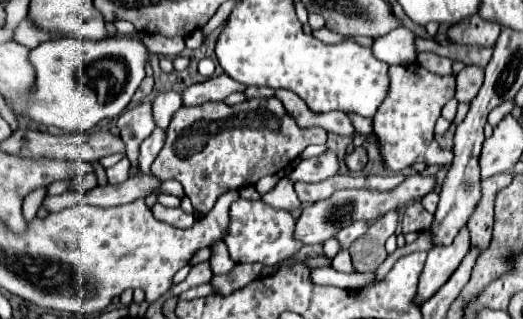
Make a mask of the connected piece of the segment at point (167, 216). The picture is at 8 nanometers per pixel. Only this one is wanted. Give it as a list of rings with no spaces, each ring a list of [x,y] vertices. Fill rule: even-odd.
[[[155,203],[155,207],[153,207],[153,215],[155,215],[157,219],[161,219],[161,221],[173,225],[173,227],[179,227],[179,229],[189,229],[189,227],[193,227],[193,223],[195,223],[195,217],[193,217],[193,215],[187,215],[187,213],[181,211],[179,207],[177,207],[177,209],[169,209],[169,207],[163,207],[163,205],[159,205],[159,203]]]

